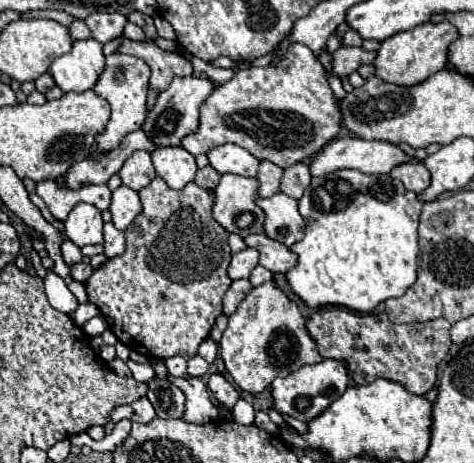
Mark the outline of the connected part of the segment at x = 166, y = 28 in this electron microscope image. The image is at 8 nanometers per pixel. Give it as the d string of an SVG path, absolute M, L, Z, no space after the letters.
M155 17L155 27L157 27L157 37L163 37L163 39L175 39L175 31L173 31L171 23L165 21L163 17Z

